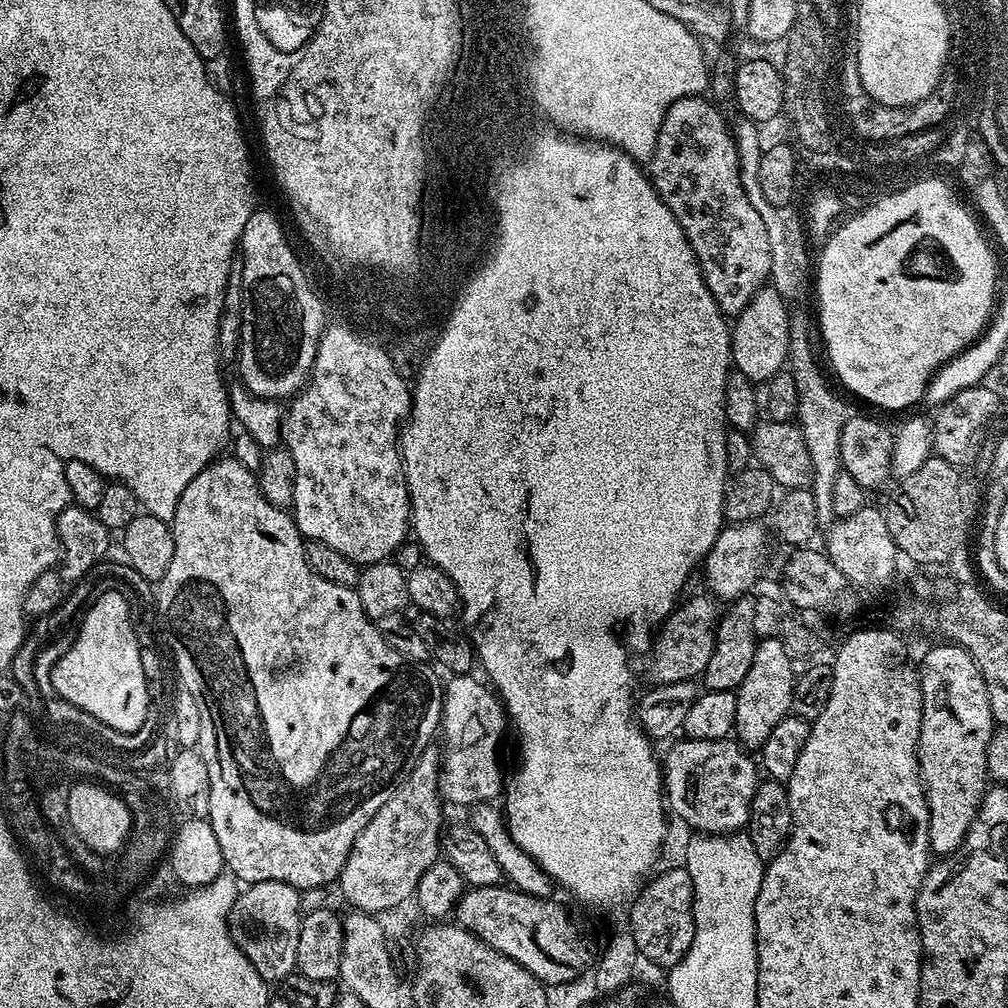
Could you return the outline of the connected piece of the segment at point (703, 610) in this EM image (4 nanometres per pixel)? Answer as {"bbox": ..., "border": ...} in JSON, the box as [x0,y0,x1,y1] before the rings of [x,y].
{"bbox":[650,594,721,684],"border":[[[711,594],[695,596],[673,608],[668,619],[658,629],[658,635],[654,640],[654,651],[650,656],[656,663],[660,684],[673,684],[703,677],[710,662],[710,654],[714,654],[716,628],[720,625],[721,615],[721,605]]]}

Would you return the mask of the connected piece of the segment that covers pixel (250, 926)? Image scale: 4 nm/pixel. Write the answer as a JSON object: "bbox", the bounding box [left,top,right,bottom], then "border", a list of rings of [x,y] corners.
{"bbox":[228,882,302,982],"border":[[[258,882],[247,885],[236,897],[232,912],[228,915],[228,929],[232,932],[232,940],[246,954],[248,961],[258,970],[258,974],[266,982],[282,982],[291,972],[296,971],[298,958],[298,930],[302,913],[300,895],[297,889],[291,888],[286,882]]]}

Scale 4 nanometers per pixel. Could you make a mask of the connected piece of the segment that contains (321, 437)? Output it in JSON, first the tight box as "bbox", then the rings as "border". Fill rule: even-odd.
{"bbox":[282,323,412,565],"border":[[[329,323],[322,335],[320,345],[314,358],[312,375],[308,383],[291,397],[284,414],[284,431],[282,433],[283,447],[290,450],[294,458],[294,470],[296,481],[294,482],[294,498],[292,499],[291,511],[294,513],[296,529],[301,536],[308,540],[326,542],[326,546],[334,546],[346,558],[350,558],[358,565],[376,564],[379,560],[387,560],[395,553],[396,549],[409,539],[410,525],[412,522],[412,503],[408,497],[408,484],[404,480],[404,462],[400,459],[398,437],[402,431],[402,425],[407,421],[412,410],[412,394],[410,384],[403,380],[402,372],[391,366],[391,359],[386,350],[372,345],[367,336],[361,334],[351,323],[344,324]]]}

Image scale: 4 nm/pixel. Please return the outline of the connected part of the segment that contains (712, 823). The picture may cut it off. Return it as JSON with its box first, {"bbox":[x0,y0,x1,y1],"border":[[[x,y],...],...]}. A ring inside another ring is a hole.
{"bbox":[662,738,760,835],"border":[[[691,738],[679,739],[680,742],[676,743],[668,752],[664,754],[662,760],[662,771],[664,774],[665,783],[665,797],[669,806],[669,809],[674,810],[675,814],[682,820],[684,820],[691,828],[691,831],[705,834],[705,835],[729,835],[733,832],[741,831],[749,820],[749,814],[752,812],[752,800],[756,793],[757,786],[760,781],[760,770],[757,761],[752,757],[751,753],[744,748],[739,741],[732,738],[725,738],[723,740],[694,740]]]}

